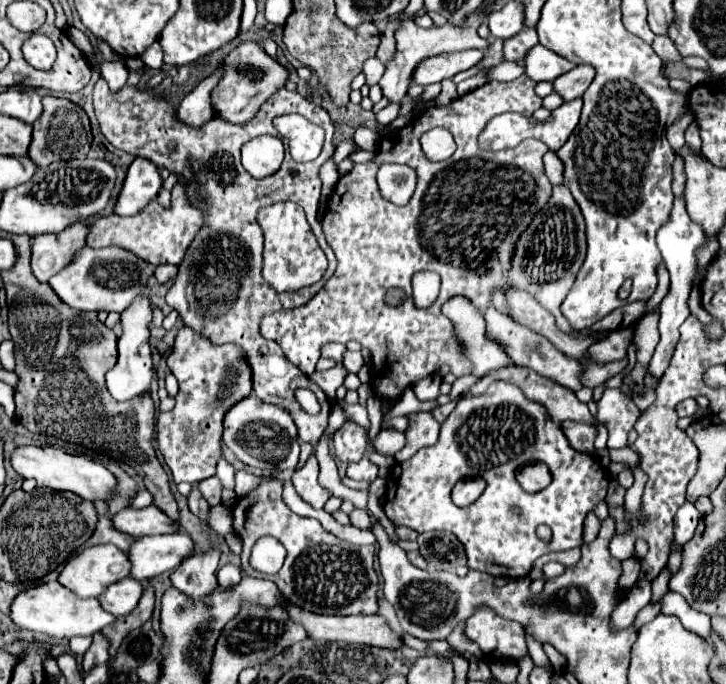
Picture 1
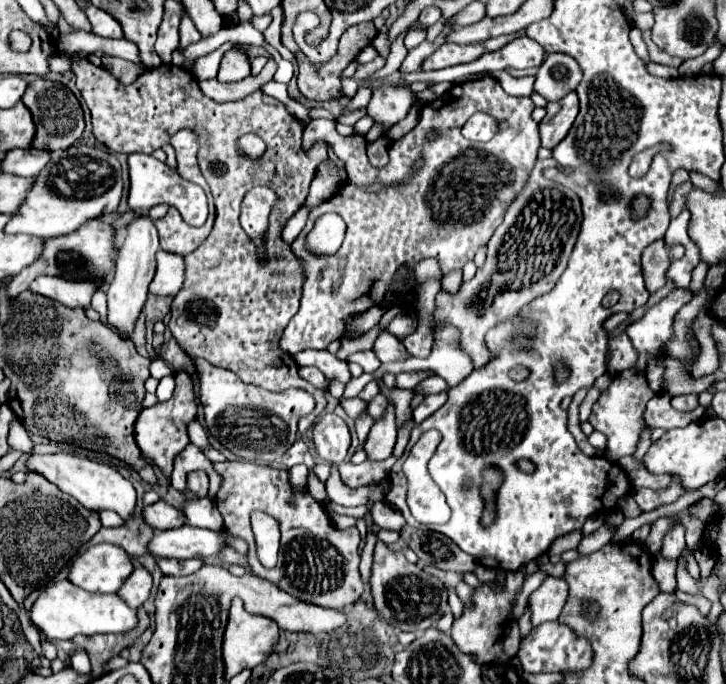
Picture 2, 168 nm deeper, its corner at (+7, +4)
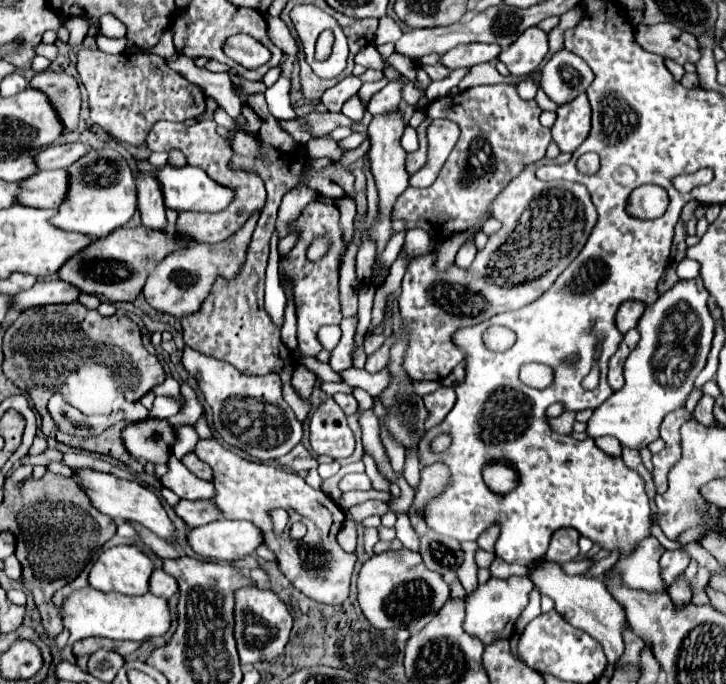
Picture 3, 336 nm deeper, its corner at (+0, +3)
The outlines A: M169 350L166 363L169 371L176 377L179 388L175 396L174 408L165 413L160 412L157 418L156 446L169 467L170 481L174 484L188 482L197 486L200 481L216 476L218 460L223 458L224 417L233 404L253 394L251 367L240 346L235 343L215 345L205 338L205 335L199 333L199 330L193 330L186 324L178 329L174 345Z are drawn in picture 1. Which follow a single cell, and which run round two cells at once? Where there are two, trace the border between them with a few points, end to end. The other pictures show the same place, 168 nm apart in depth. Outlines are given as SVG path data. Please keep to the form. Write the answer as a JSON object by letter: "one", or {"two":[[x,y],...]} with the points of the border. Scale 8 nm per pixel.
{"A":"one"}

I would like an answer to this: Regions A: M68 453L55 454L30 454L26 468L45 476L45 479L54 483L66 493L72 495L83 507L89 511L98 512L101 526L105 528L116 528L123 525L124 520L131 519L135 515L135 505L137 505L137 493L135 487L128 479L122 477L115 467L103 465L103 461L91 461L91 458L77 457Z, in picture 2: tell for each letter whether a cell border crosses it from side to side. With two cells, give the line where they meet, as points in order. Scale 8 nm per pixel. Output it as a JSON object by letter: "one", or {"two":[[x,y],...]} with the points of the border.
{"A":{"two":[[98,512],[103,508],[113,510],[123,520]]}}

